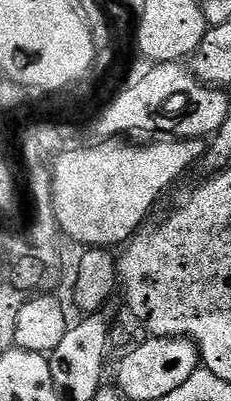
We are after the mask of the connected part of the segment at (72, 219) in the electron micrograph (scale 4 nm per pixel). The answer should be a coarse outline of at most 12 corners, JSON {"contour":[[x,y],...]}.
{"contour":[[201,139],[98,141],[57,160],[67,240],[114,249],[201,164]]}

